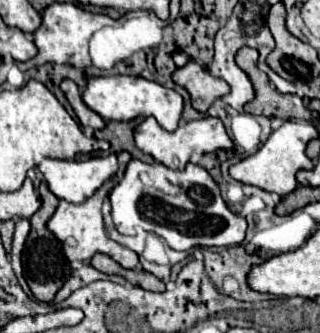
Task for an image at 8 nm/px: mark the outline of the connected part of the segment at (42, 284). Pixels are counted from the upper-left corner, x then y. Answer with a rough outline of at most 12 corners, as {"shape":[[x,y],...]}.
{"shape":[[42,181],[42,207],[30,217],[24,277],[50,303],[72,269],[46,223],[58,197]]}

